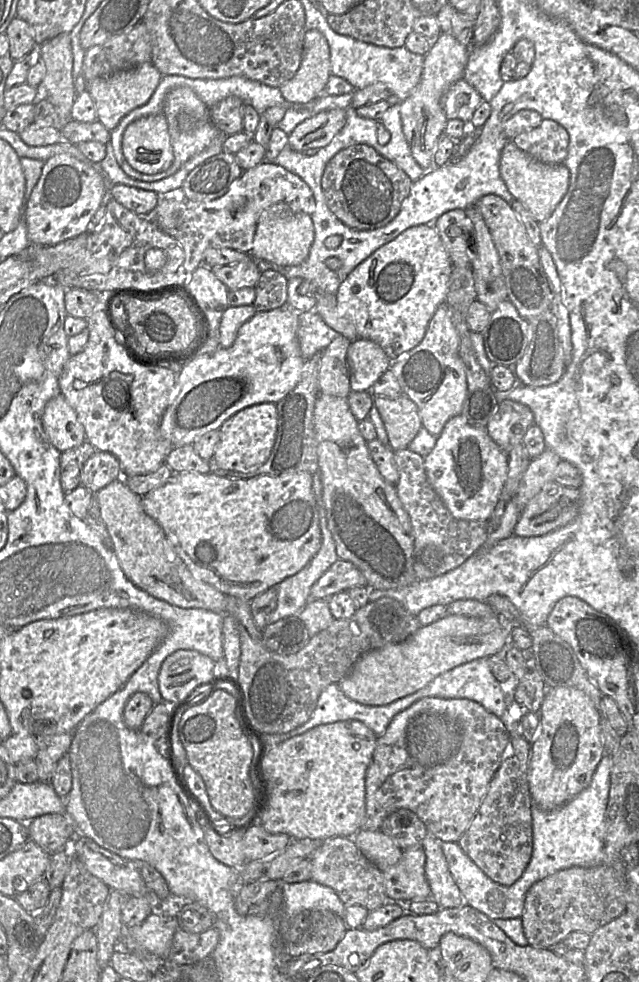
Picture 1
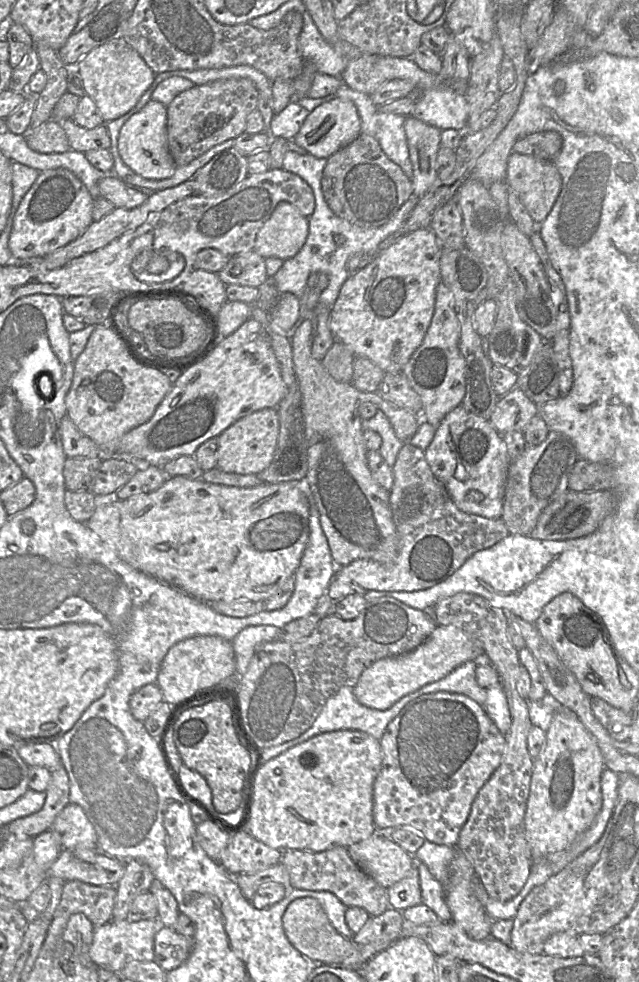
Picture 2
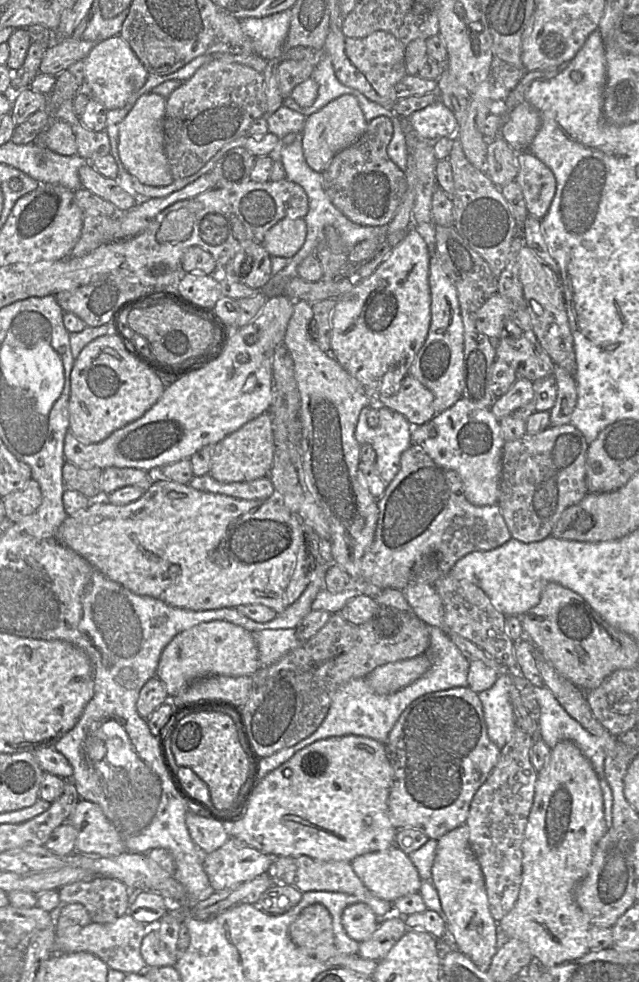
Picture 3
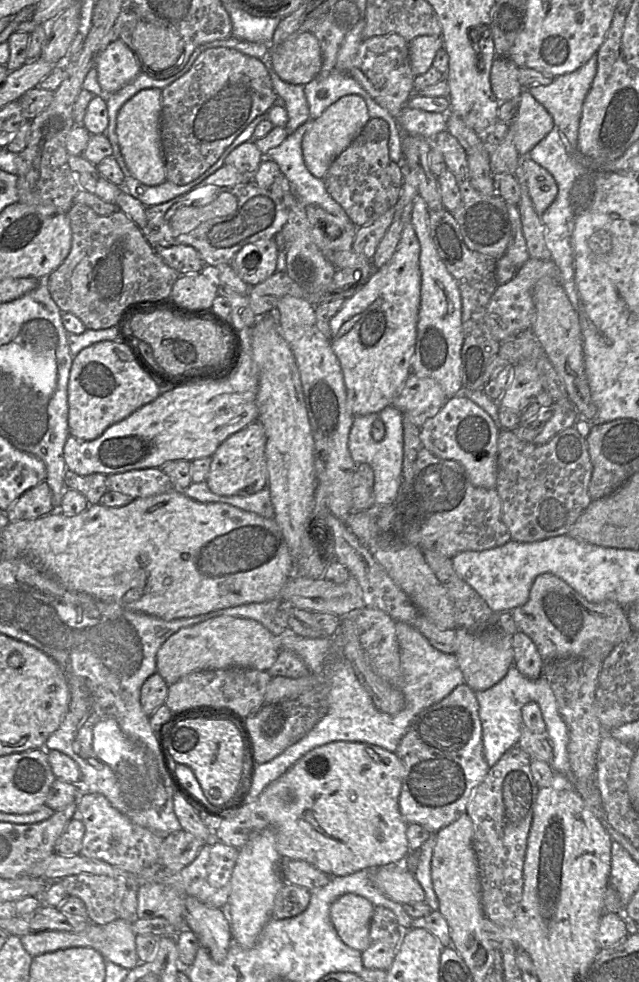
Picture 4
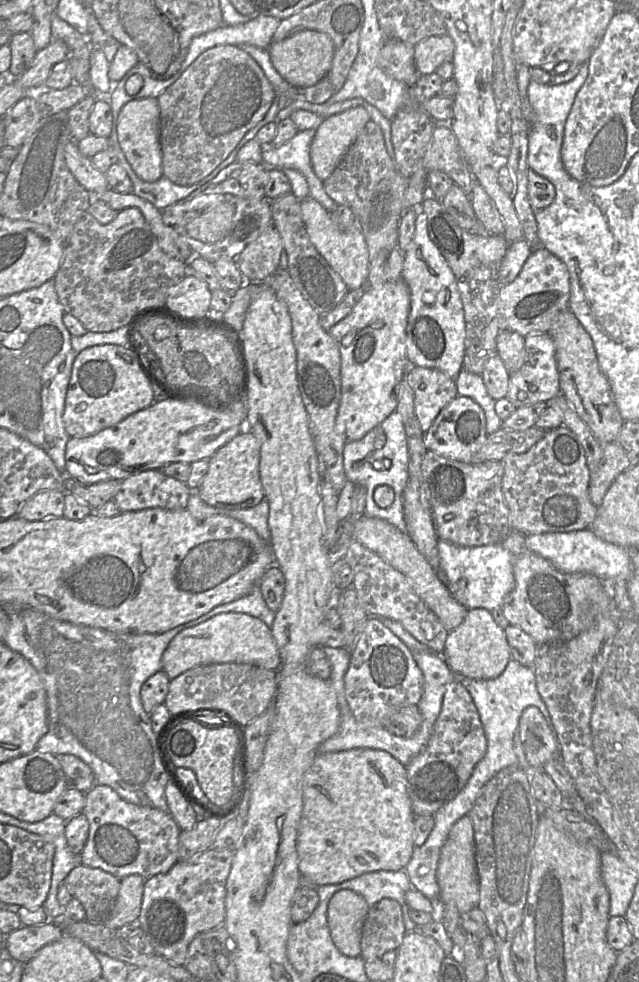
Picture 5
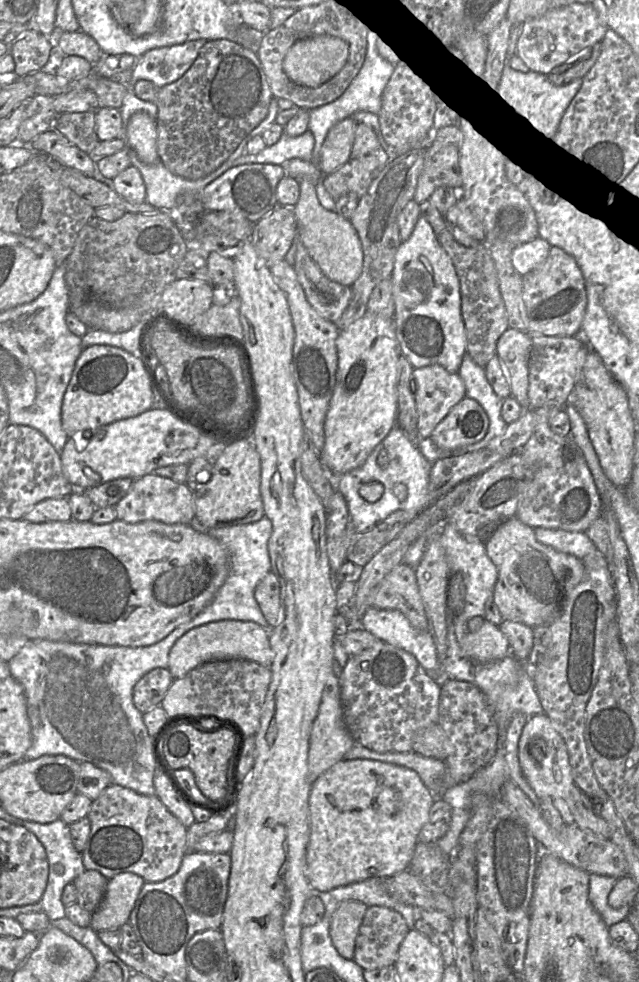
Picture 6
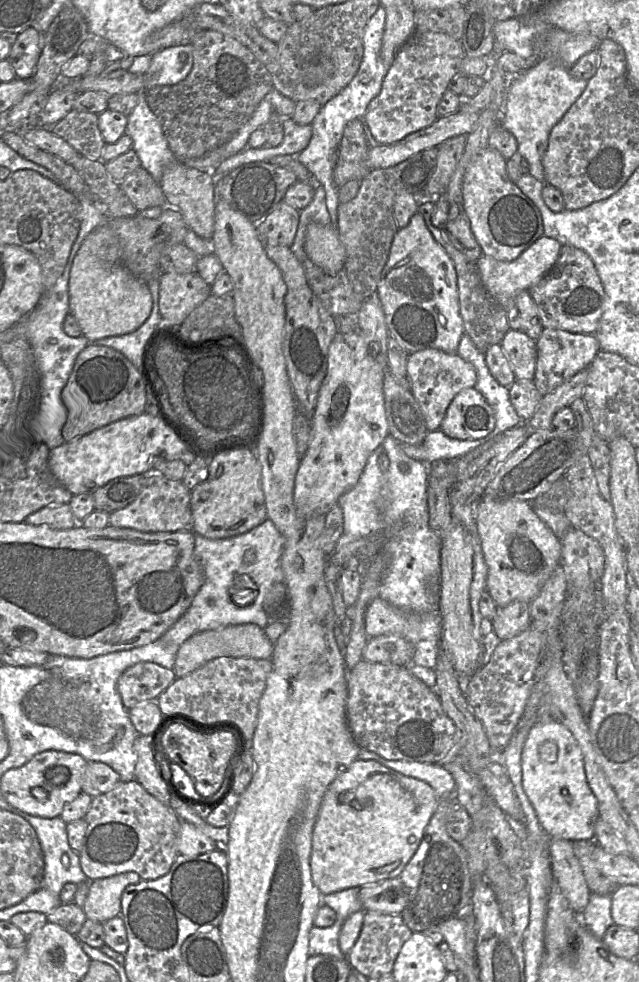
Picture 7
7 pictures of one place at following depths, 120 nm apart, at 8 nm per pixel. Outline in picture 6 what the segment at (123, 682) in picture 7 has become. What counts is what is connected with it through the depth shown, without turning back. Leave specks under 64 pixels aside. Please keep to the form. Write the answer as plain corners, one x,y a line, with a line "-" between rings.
155,668
149,671
134,687
133,700
136,708
145,714
161,706
174,680
168,668

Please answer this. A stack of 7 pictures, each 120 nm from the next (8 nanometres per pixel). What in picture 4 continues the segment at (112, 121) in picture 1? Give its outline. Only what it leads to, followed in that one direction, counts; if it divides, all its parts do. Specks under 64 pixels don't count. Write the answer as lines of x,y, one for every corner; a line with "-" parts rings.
121,39
111,42
99,53
95,68
105,95
119,91
142,72
134,53

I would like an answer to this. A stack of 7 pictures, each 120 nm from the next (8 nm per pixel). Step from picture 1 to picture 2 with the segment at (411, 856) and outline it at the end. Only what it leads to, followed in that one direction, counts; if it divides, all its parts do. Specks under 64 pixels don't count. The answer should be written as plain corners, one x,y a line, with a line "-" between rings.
414,866
400,881
387,889
389,907
404,911
422,903
418,869

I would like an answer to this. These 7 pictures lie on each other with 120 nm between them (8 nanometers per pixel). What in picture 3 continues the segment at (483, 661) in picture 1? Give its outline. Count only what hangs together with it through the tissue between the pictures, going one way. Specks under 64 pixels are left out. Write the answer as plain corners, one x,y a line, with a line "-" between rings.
428,626
429,629
429,647
427,655
430,657
430,668
416,681
408,686
396,691
407,695
407,704
399,711
401,713
419,697
442,690
448,690
455,687
468,686
468,670
470,661
458,650
458,648
449,639
448,633
442,627

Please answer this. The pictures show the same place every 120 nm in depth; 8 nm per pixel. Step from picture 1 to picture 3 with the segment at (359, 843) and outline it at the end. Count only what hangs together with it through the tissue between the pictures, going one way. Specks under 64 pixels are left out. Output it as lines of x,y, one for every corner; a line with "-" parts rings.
393,845
383,851
366,853
354,858
352,869
365,887
377,898
393,903
398,898
418,893
421,879
409,855

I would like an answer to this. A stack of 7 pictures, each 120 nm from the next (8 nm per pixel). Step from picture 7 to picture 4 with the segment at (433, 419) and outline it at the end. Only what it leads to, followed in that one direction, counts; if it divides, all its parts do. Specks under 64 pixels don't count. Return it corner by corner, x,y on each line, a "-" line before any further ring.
411,373
391,406
406,414
420,428
441,410
447,400
436,381

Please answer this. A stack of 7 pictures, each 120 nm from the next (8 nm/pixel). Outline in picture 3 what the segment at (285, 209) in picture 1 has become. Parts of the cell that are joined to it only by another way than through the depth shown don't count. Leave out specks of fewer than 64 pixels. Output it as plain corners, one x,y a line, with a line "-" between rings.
304,218
282,219
265,234
262,246
271,257
291,259
303,246
306,235

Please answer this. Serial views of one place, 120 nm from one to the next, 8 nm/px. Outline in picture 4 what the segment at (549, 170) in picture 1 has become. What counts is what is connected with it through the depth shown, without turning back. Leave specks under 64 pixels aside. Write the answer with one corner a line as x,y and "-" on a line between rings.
523,157
521,165
525,172
527,188
535,211
542,215
553,203
558,193
554,177
542,166

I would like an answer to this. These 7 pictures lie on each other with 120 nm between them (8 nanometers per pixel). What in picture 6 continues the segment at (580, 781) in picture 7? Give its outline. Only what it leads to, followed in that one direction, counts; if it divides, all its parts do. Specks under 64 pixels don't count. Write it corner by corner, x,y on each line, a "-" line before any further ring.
546,714
529,718
519,741
519,762
522,772
539,799
551,798
565,824
576,824
568,805
568,797
576,786
569,762
567,746

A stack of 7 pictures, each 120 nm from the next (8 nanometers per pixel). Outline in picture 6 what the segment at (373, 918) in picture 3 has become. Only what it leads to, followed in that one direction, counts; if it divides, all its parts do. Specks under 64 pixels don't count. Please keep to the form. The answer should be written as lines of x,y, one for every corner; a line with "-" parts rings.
344,901
332,916
330,937
333,946
343,958
354,958
356,937
367,908
359,901

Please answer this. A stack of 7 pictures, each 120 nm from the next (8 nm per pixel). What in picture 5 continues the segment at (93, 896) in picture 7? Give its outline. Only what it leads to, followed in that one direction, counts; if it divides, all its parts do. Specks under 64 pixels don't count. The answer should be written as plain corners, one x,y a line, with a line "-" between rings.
138,874
129,875
121,880
114,907
103,922
106,927
117,930
137,921
141,911
144,883
145,879

